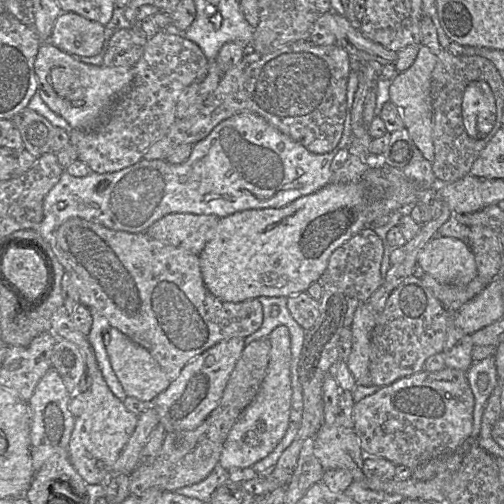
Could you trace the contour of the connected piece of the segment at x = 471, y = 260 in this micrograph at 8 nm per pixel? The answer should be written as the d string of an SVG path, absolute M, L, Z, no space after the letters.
M433 237L419 252L417 265L443 284L466 285L478 276L474 254L466 242L455 237Z

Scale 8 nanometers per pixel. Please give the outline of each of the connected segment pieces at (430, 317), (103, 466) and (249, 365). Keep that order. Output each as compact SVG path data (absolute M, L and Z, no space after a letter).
M419 274L406 277L389 295L371 335L369 372L373 386L387 386L400 378L424 370L427 358L444 350L451 315L452 313L424 285Z
M64 307L58 308L51 317L51 330L57 338L66 339L78 346L88 370L87 391L82 394L71 394L69 410L75 425L71 434L68 455L77 472L87 484L106 483L110 470L118 459L122 449L132 436L138 423L138 416L126 409L107 385L97 362L94 349L88 338L74 325Z
M269 338L255 340L245 346L230 374L222 398L209 416L193 430L166 432L161 450L151 465L138 465L130 475L129 492L140 497L150 488L176 491L204 480L219 463L223 444L234 423L252 402L265 377L270 360Z

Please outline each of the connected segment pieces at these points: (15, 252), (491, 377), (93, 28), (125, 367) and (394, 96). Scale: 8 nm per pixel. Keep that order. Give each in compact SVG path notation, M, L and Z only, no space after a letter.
M12 246L4 255L2 270L23 295L21 309L32 310L32 303L41 294L48 279L47 267L40 255L31 247Z
M495 356L473 362L466 374L475 397L473 429L470 436L470 441L475 441L480 433L482 416L487 401L493 390L502 382L497 374Z
M62 12L56 19L49 42L72 56L92 57L100 54L105 44L105 26L98 22L88 20L78 14Z
M111 327L109 332L105 333L104 344L107 347L113 371L127 396L135 397L145 403L151 403L156 396L169 387L171 382L165 371L149 351L133 342L118 329Z
M421 45L414 63L405 71L400 72L391 81L390 101L402 113L405 128L408 130L416 148L431 163L434 161L434 142L432 138L432 101L430 94L431 75L437 62L437 55L424 45Z

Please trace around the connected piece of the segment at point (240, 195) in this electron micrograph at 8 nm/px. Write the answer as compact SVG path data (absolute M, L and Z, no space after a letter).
M352 63L352 69L349 73L349 78L348 78L348 83L347 83L347 109L346 109L346 118L345 118L345 123L344 123L344 130L343 130L343 134L342 137L338 143L338 145L336 146L336 148L334 150L332 150L331 152L325 153L325 154L315 154L310 152L309 150L307 150L304 146L302 146L301 144L299 144L298 142L294 141L293 139L291 139L290 137L288 137L287 135L283 134L282 132L280 132L278 129L276 129L275 127L273 127L271 124L269 124L263 117L254 114L254 113L250 113L250 112L244 112L244 113L239 113L236 114L224 121L222 121L221 123L219 123L211 132L210 134L205 137L204 139L202 139L201 141L197 142L196 144L194 144L193 149L192 149L192 153L189 156L189 158L184 161L181 164L170 164L168 163L166 160L146 160L146 159L141 159L138 163L129 166L127 168L124 168L118 172L113 172L113 173L105 173L105 174L98 174L96 172L91 172L89 175L85 176L85 177L74 177L72 175L70 175L66 170L62 173L61 178L59 180L59 182L48 192L48 194L45 196L44 201L43 201L43 220L42 222L39 224L38 228L37 228L37 232L39 233L39 235L49 244L49 238L51 238L51 233L53 233L55 230L58 229L58 227L60 225L62 225L65 221L71 219L71 218L82 218L84 220L90 221L90 222L94 222L97 224L100 224L106 228L109 228L111 230L116 230L116 231L124 231L124 232L129 232L129 233L142 233L145 232L153 223L155 223L156 221L158 221L159 219L163 218L164 216L171 214L171 213L191 213L191 214L196 214L196 215L215 215L219 218L223 218L226 216L229 216L231 214L234 214L236 212L240 212L240 211L244 211L244 210L250 210L250 209L265 209L265 208L282 208L284 206L287 206L288 204L292 203L293 201L295 201L296 199L302 197L302 196L306 196L309 194L312 194L316 191L318 191L319 189L323 188L325 185L327 185L328 183L330 183L332 181L332 176L333 176L333 172L331 170L331 163L332 160L334 159L335 155L337 154L337 152L343 148L348 148L348 146L350 145L351 142L351 110L352 110L352 106L353 106L353 102L354 102L354 96L355 93L357 91L358 88L358 83L359 83L359 74L358 71L356 69L353 69L353 63Z

